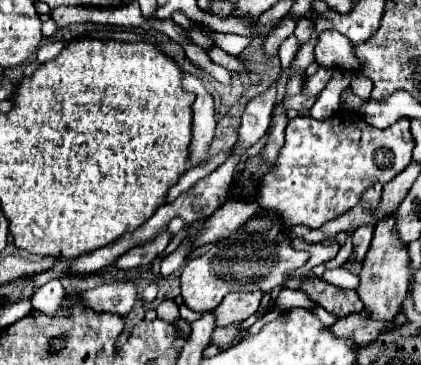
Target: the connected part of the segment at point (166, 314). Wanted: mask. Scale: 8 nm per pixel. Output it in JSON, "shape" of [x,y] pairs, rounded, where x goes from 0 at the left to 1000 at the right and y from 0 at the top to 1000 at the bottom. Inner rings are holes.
{"shape":[[[409,819],[385,825],[375,836],[371,858],[375,858],[375,874],[385,874],[394,885],[413,885],[423,874],[423,841],[418,841],[418,830]]]}

